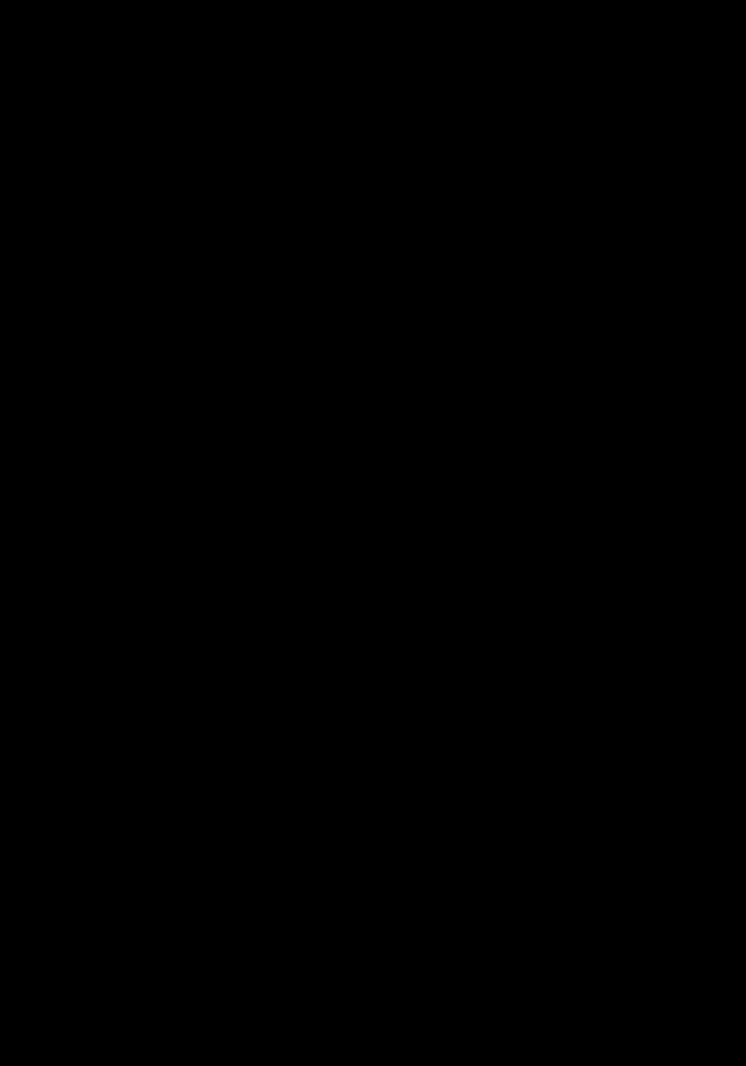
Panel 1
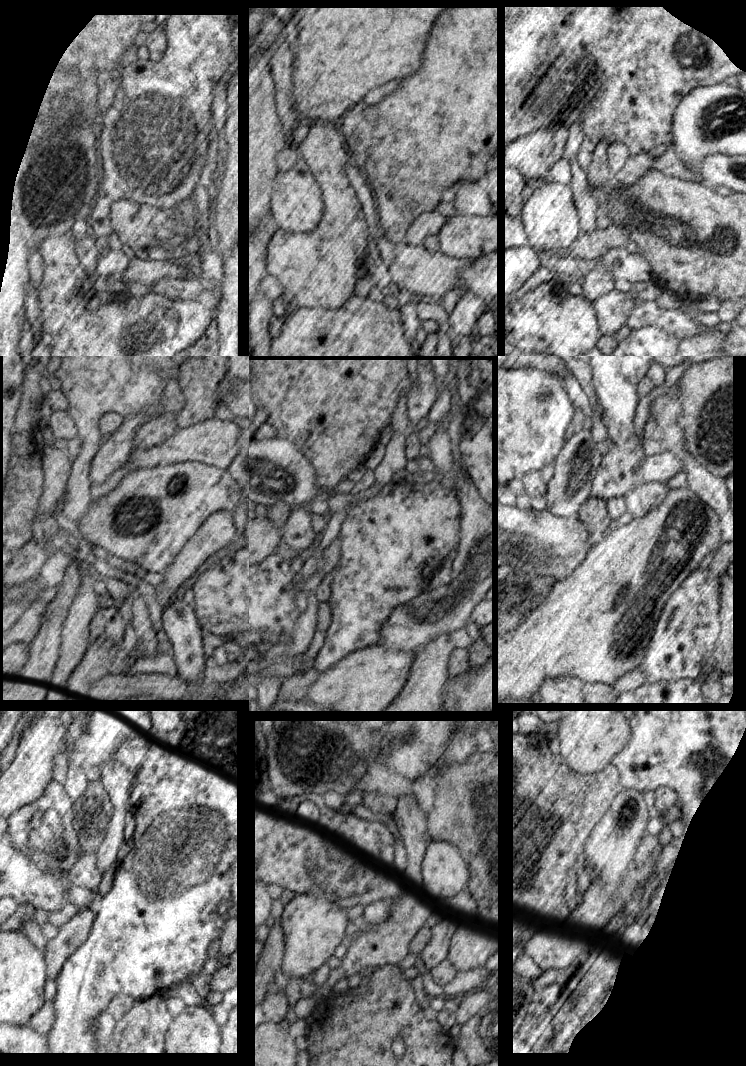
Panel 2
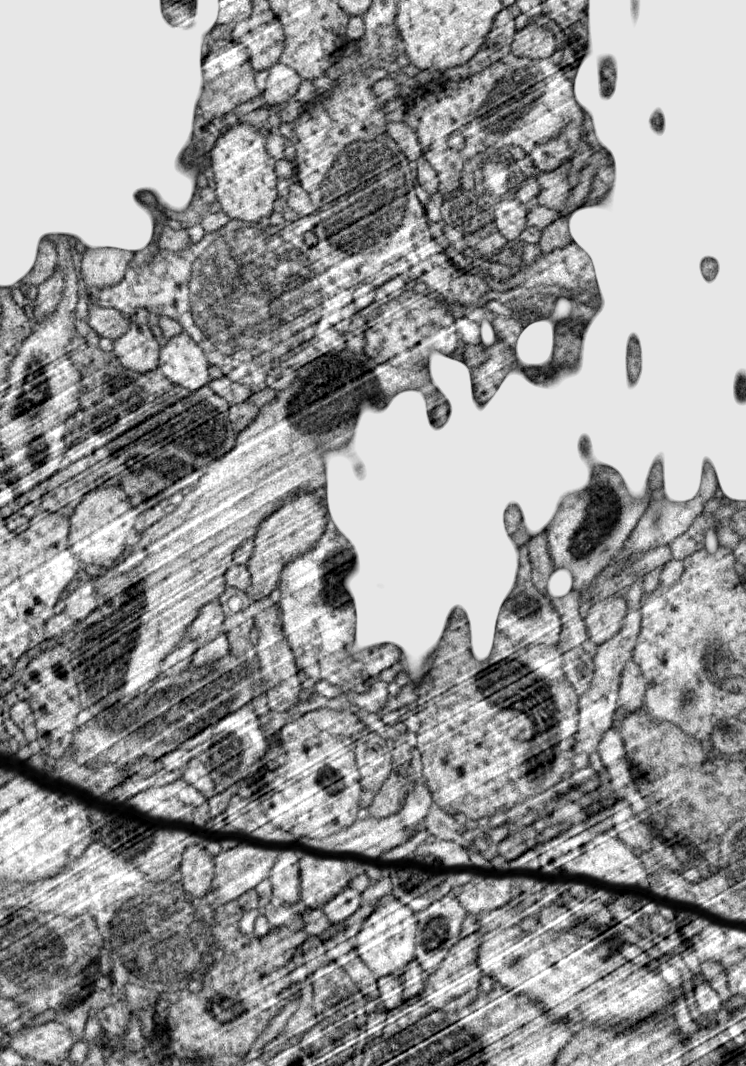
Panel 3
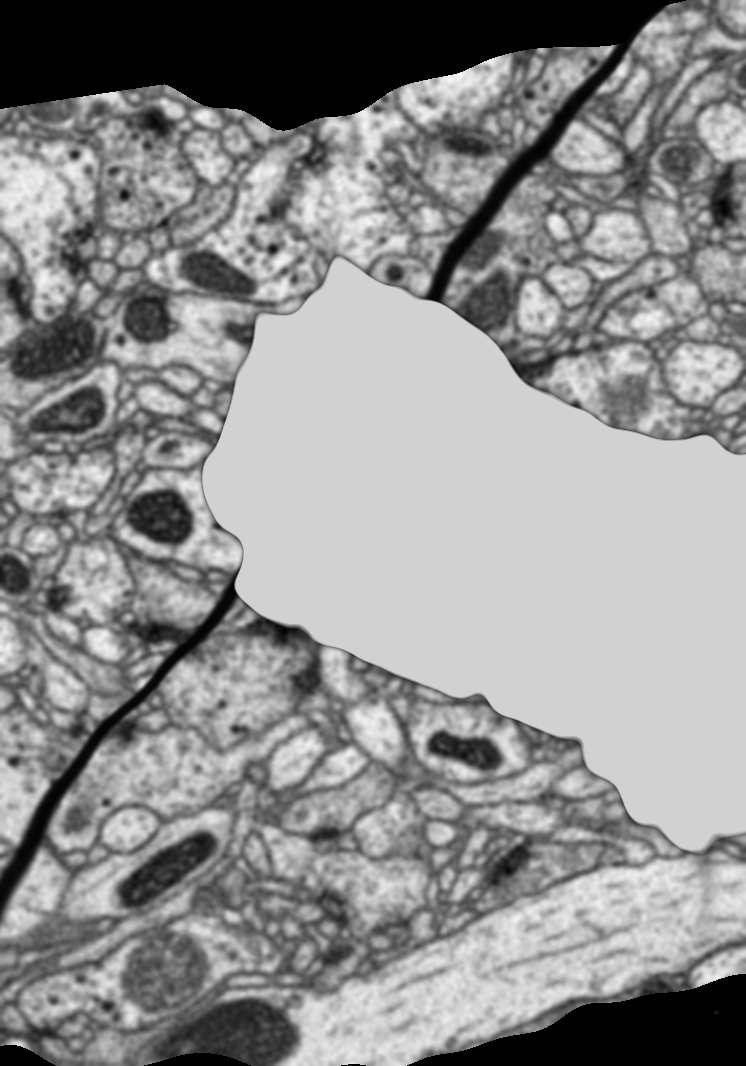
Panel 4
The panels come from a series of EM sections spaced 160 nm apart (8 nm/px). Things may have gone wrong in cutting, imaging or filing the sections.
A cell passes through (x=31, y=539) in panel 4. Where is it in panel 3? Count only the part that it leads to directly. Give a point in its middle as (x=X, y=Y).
(x=284, y=876)

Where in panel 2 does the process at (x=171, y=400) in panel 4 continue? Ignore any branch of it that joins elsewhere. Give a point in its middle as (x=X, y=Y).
(x=661, y=467)

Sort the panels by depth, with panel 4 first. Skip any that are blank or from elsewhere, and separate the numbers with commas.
4, 2, 3

